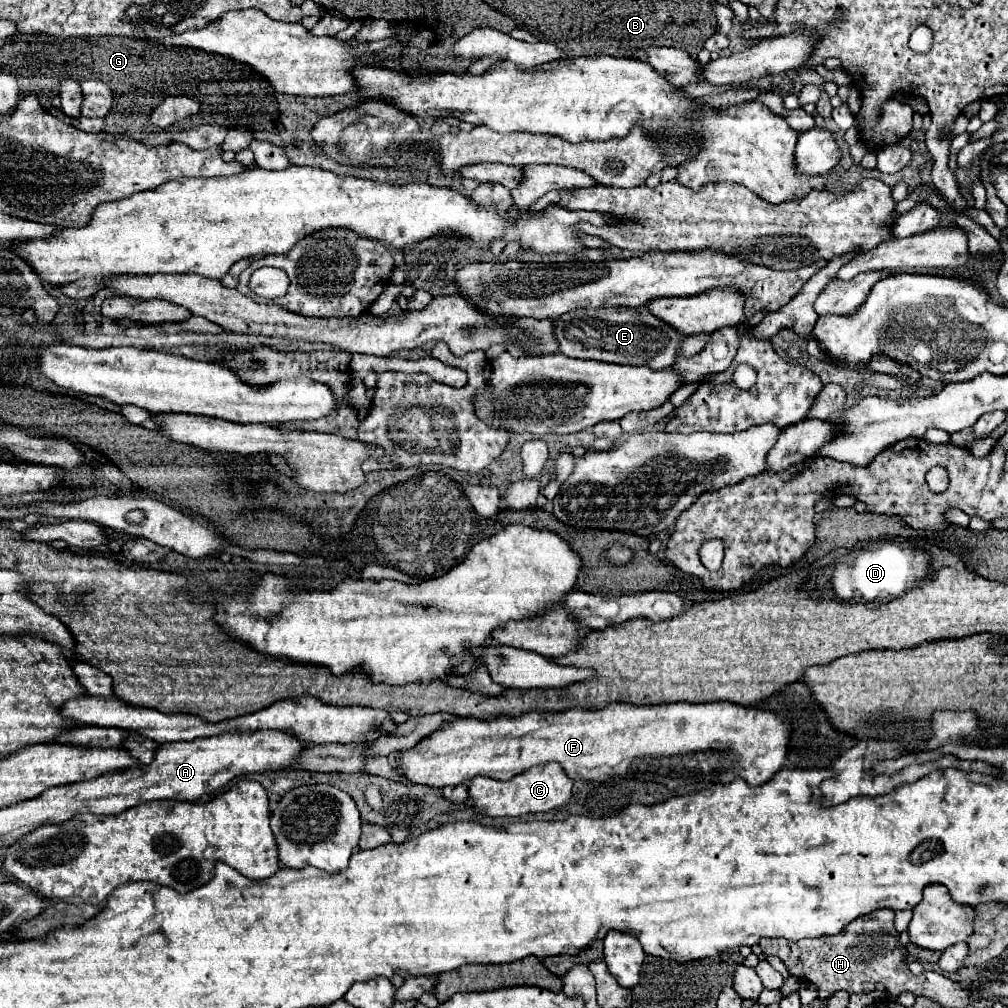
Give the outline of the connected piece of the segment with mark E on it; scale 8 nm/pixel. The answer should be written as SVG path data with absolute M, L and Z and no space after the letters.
M647 307L577 309L557 317L553 329L563 355L621 365L649 365L653 369L673 365L677 361L677 349L681 349L685 339L685 335L657 319Z

